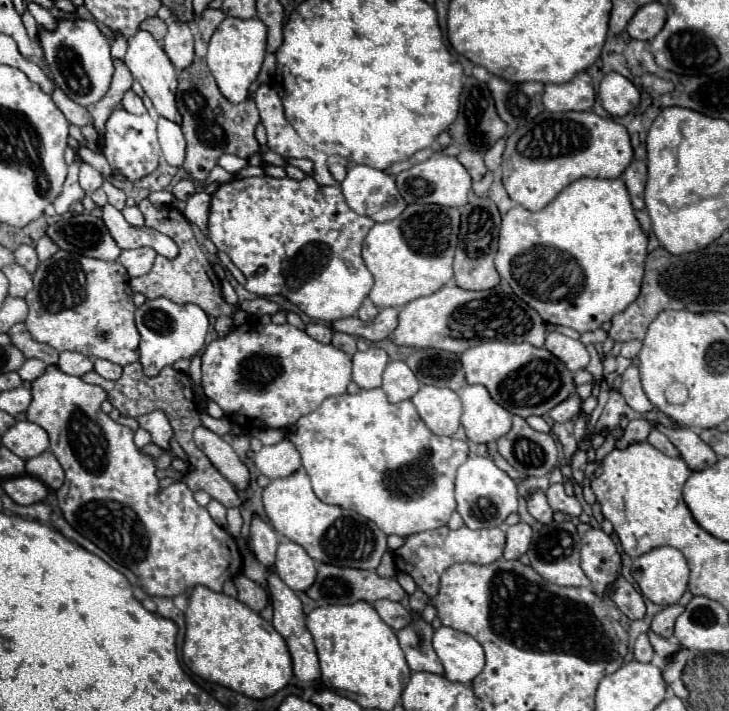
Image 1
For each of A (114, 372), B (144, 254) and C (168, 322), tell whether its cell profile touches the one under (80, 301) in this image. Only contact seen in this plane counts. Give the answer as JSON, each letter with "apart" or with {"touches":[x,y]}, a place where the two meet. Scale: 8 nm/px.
{"A":{"touches":[108,360]},"B":{"touches":[124,268]},"C":{"touches":[138,333]}}

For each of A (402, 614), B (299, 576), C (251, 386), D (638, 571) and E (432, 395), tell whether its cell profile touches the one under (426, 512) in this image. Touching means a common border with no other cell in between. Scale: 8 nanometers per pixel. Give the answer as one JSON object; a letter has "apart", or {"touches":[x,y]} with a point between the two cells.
{"A":"apart","B":"apart","C":{"touches":[315,408]},"D":"apart","E":{"touches":[422,419]}}

